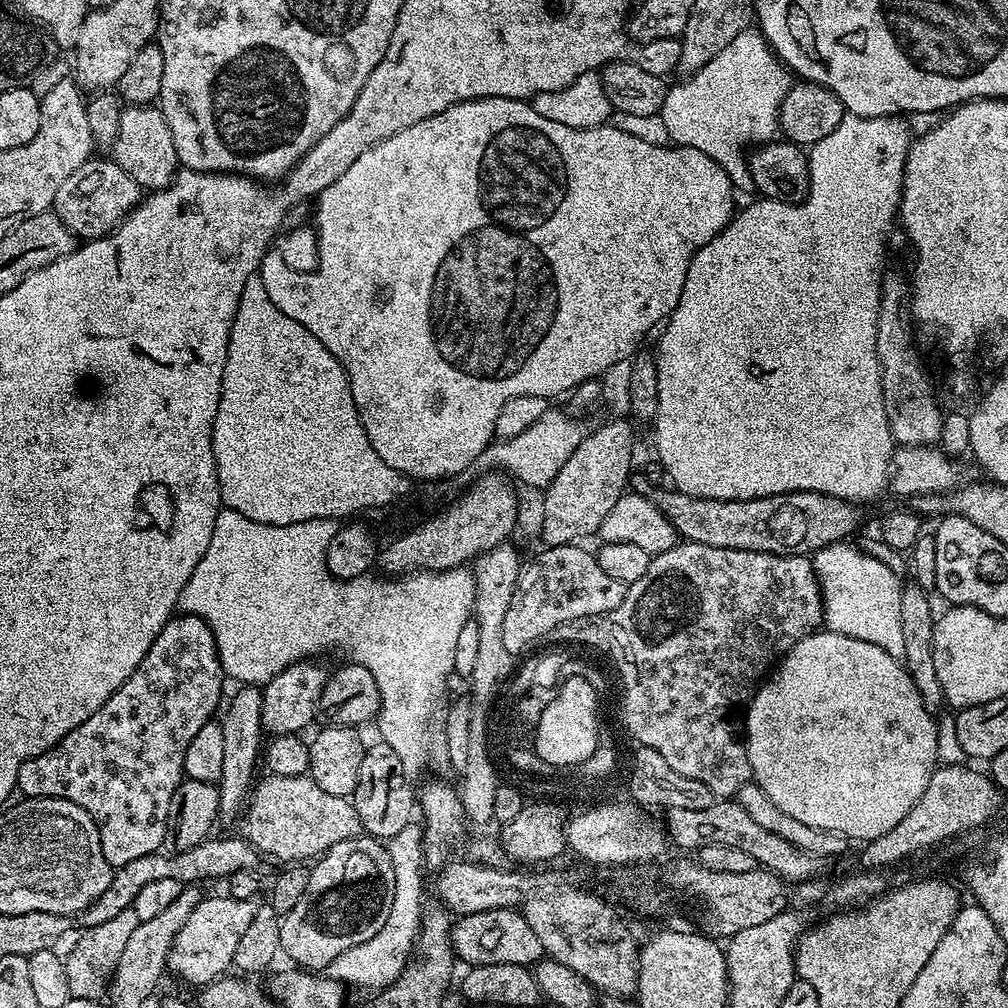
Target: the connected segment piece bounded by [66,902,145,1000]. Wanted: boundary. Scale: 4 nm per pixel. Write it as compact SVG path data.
M135 902L123 907L117 915L112 915L106 922L82 926L71 933L66 951L70 958L70 990L73 996L91 1000L104 1000L107 997L110 970L114 970L114 962L118 962L118 954L122 954L126 941L134 935L134 930L138 930L143 920L145 918L141 906Z

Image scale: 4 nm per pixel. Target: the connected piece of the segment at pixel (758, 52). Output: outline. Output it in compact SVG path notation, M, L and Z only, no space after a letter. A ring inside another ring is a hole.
M749 26L740 31L734 42L729 42L723 50L718 50L718 54L714 54L714 58L710 58L710 62L706 62L702 70L691 73L685 80L688 80L685 84L673 83L669 87L664 105L658 113L662 122L666 122L669 141L682 148L702 150L702 154L714 158L718 166L726 170L737 193L752 192L754 187L751 170L744 147L747 144L750 144L749 146L767 144L777 135L780 103L782 98L786 98L788 89L794 83L793 73L789 72L788 67L776 57L768 45L767 38L755 27Z

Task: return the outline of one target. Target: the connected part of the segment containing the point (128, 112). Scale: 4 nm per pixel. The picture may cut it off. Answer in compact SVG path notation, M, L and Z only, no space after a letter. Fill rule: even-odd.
M133 104L125 107L118 122L118 138L110 149L116 164L140 184L141 189L155 190L171 184L178 171L180 159L174 150L174 138L170 126L159 107Z

